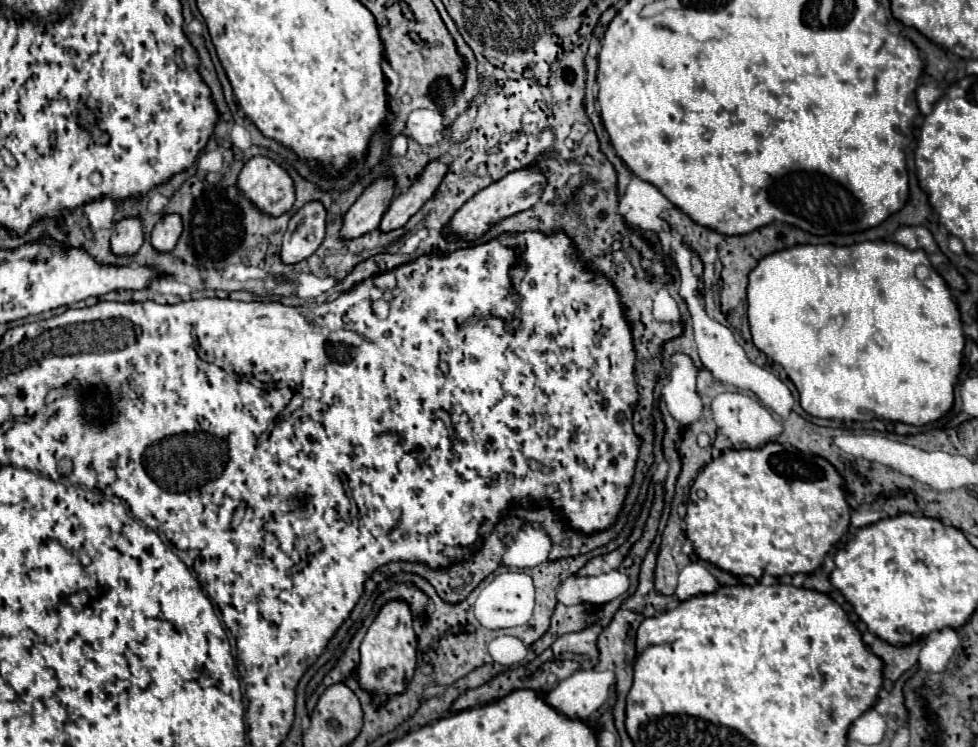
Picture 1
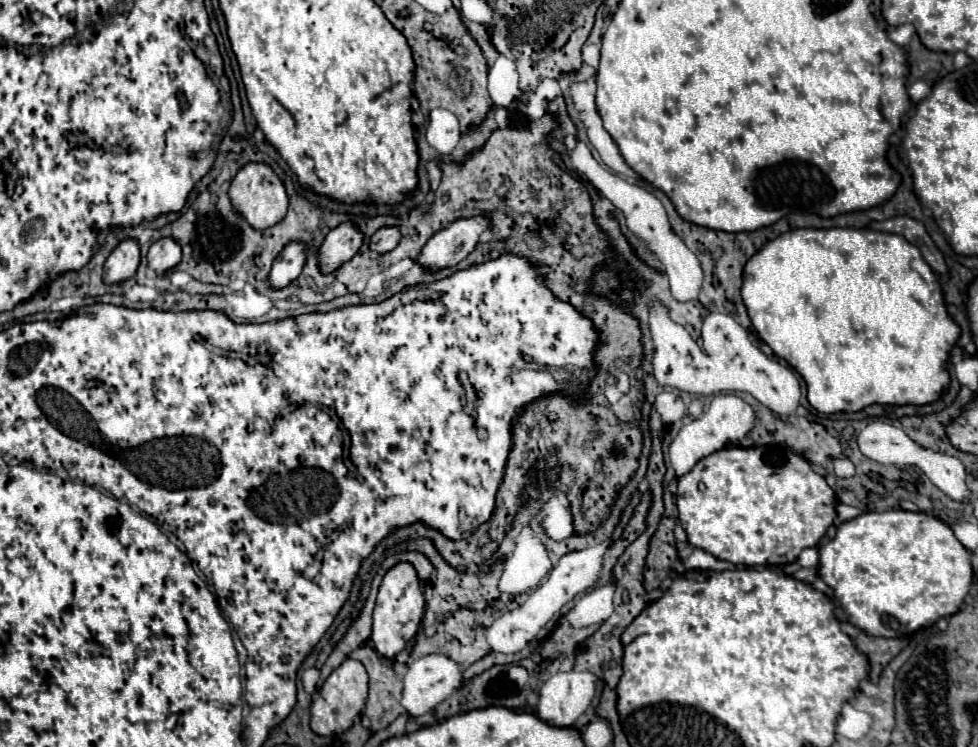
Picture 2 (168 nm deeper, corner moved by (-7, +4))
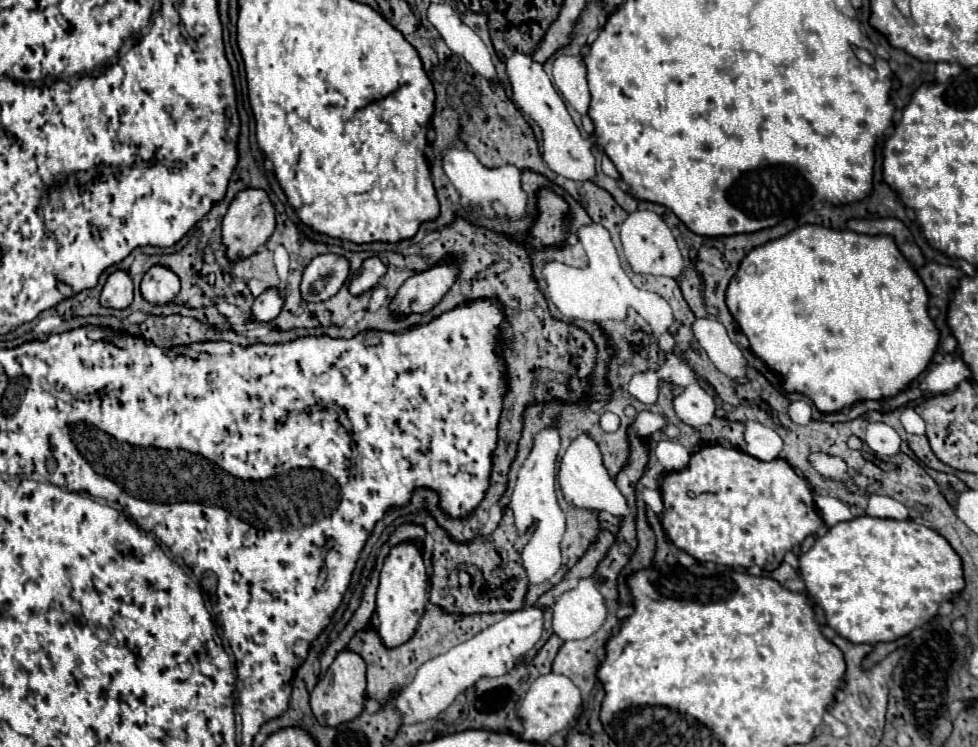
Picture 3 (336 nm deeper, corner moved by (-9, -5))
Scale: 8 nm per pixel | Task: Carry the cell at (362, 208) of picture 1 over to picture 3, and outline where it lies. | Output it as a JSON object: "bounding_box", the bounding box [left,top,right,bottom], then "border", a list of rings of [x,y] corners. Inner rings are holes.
{"bounding_box":[301,254,349,302],"border":[[[321,254],[311,260],[303,272],[301,298],[305,302],[323,302],[339,292],[349,276],[349,262],[337,254]]]}

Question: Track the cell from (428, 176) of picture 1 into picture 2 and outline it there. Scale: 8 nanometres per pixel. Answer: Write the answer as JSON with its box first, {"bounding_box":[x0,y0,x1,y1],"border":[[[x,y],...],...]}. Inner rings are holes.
{"bounding_box":[369,227,401,253],"border":[[[381,227],[371,237],[369,247],[373,251],[377,251],[377,253],[387,253],[387,251],[391,251],[391,249],[397,247],[399,239],[401,239],[401,229],[399,227]]]}

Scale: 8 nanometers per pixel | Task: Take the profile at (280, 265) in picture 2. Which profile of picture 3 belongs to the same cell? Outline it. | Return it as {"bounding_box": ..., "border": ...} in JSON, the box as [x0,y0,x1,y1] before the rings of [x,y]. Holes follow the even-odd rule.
{"bounding_box":[251,288,283,322],"border":[[[271,288],[267,292],[263,292],[251,306],[251,318],[255,322],[271,322],[273,318],[277,318],[277,314],[283,308],[283,296],[279,290]]]}

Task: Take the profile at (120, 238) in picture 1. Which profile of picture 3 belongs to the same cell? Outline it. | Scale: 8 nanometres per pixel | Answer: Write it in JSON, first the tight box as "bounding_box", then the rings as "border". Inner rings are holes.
{"bounding_box":[99,272,133,310],"border":[[[113,272],[107,278],[107,284],[103,286],[99,302],[105,308],[115,308],[115,310],[127,308],[133,302],[133,282],[131,282],[131,276],[127,272]]]}

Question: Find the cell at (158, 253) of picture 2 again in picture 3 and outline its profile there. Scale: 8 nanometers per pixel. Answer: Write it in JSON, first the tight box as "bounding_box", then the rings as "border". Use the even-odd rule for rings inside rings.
{"bounding_box":[141,266,179,304],"border":[[[153,266],[143,276],[141,294],[149,304],[169,304],[179,294],[179,278],[165,266]]]}

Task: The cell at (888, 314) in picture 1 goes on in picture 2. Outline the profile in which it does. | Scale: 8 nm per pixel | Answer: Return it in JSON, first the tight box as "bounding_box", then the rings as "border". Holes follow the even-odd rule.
{"bounding_box":[741,229,961,413],"border":[[[795,229],[789,233],[783,233],[763,245],[763,249],[753,255],[743,271],[743,287],[741,295],[745,301],[745,307],[749,311],[749,317],[753,321],[755,331],[759,337],[773,349],[775,355],[783,357],[807,383],[809,387],[809,403],[819,413],[841,413],[841,411],[861,411],[867,405],[929,405],[935,403],[943,391],[949,389],[951,377],[947,371],[949,353],[955,347],[955,343],[961,337],[959,325],[951,319],[945,307],[943,289],[939,285],[937,275],[923,259],[921,251],[909,243],[901,235],[881,233],[873,229]]]}

